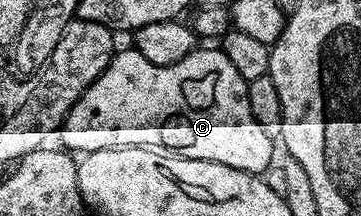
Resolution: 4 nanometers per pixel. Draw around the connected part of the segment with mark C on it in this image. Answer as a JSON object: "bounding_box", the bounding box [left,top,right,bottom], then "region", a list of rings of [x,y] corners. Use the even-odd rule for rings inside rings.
{"bounding_box":[57,48,275,175],"region":[[[134,48],[127,50],[120,49],[115,57],[111,59],[107,66],[107,71],[101,76],[97,76],[97,80],[93,80],[93,84],[89,84],[89,88],[77,100],[77,104],[67,113],[67,118],[63,121],[63,125],[57,131],[57,138],[60,138],[62,145],[68,151],[76,152],[86,156],[97,152],[98,150],[108,150],[109,148],[125,148],[126,146],[149,146],[164,152],[170,152],[172,155],[181,158],[192,158],[193,160],[209,160],[210,162],[220,162],[229,168],[237,168],[244,170],[250,174],[262,175],[264,171],[272,165],[271,157],[275,154],[275,146],[273,136],[265,128],[261,128],[261,124],[257,124],[257,120],[253,120],[253,112],[249,108],[249,100],[247,99],[247,81],[241,76],[241,72],[237,72],[237,68],[233,68],[233,64],[229,64],[229,56],[223,54],[222,49],[203,50],[196,48],[189,56],[185,56],[185,60],[177,60],[177,64],[169,64],[168,66],[158,66],[157,64],[149,64],[149,60],[145,60],[145,56],[141,56],[141,52],[137,52]]]}

